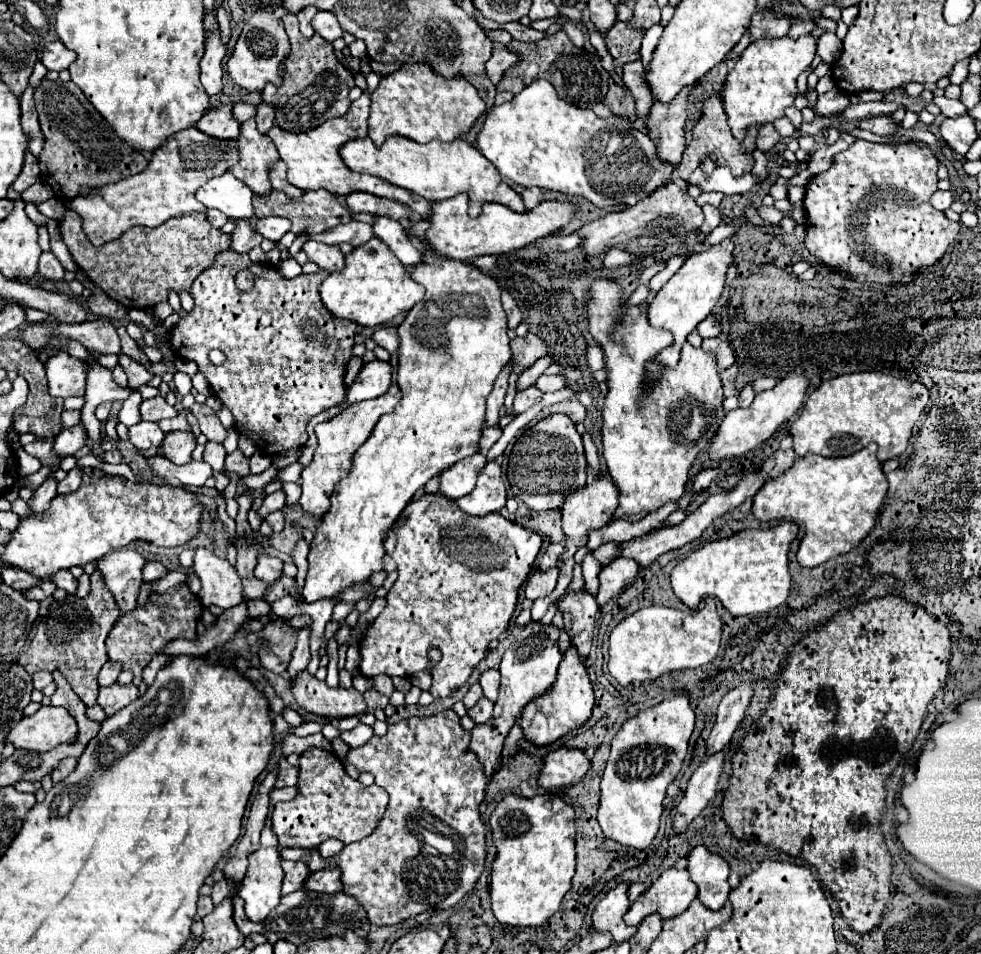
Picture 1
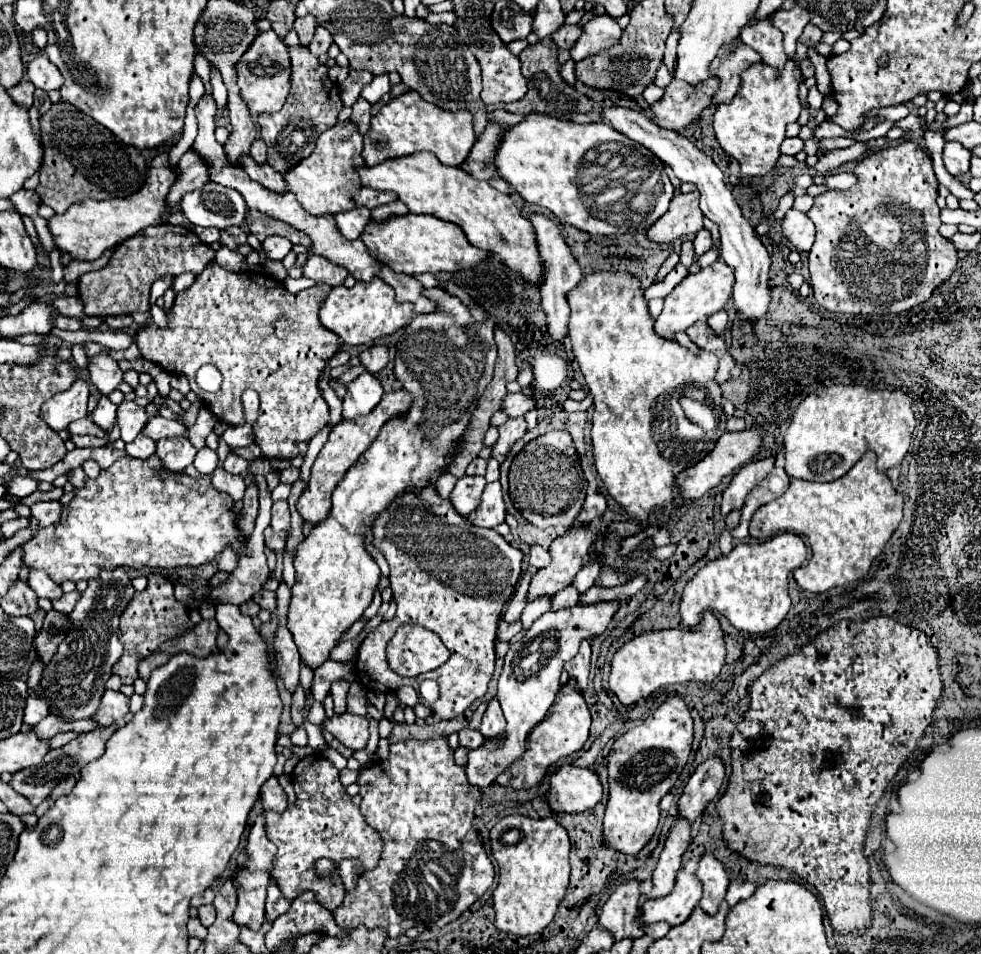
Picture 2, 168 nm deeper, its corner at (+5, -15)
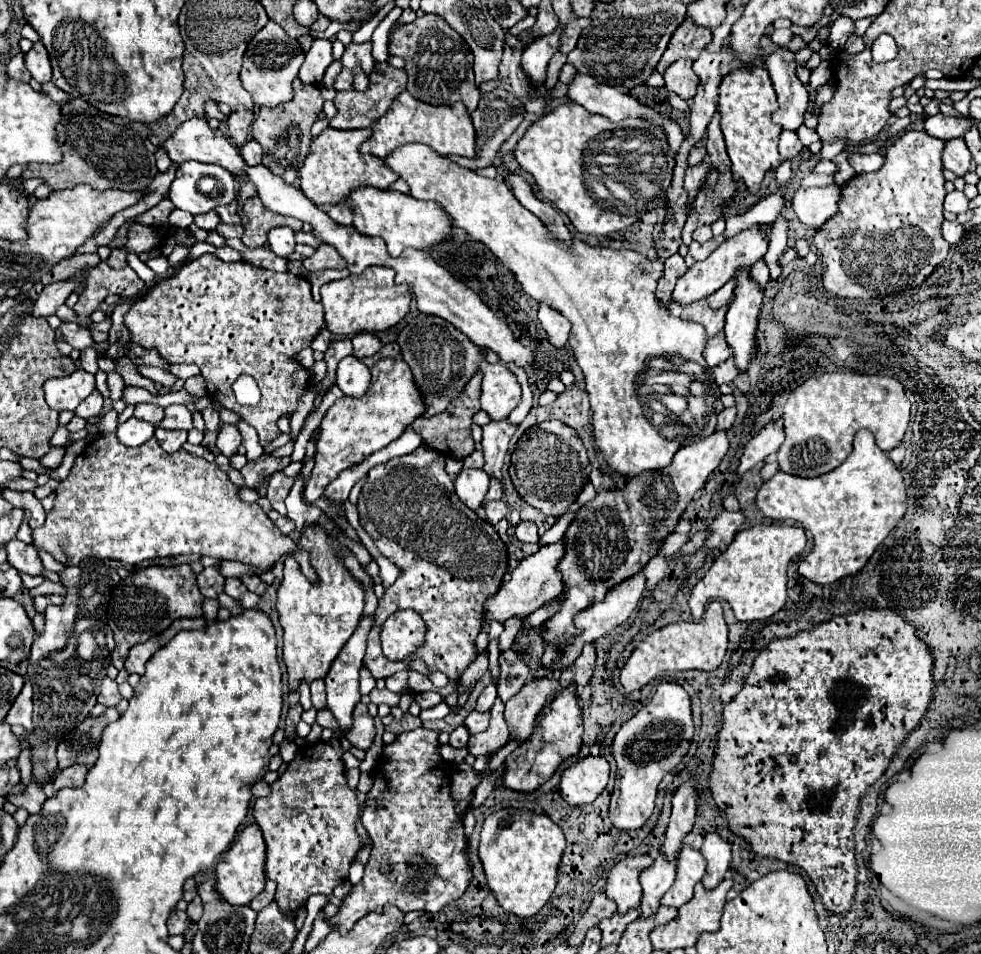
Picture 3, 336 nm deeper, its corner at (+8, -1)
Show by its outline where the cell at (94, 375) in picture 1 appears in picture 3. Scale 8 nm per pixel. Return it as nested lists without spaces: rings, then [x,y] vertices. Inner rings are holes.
[[[137,403],[135,405],[135,413],[133,417],[137,419],[143,419],[147,423],[153,423],[157,425],[161,419],[163,419],[163,409],[159,405],[145,405],[145,403]]]

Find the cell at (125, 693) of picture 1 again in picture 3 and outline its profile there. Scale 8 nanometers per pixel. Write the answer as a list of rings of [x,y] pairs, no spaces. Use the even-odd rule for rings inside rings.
[[[105,677],[105,679],[103,679],[103,685],[101,685],[101,693],[99,693],[99,697],[97,697],[97,703],[105,705],[105,707],[115,707],[121,699],[123,699],[123,697],[121,697],[121,693],[119,693],[117,681]]]

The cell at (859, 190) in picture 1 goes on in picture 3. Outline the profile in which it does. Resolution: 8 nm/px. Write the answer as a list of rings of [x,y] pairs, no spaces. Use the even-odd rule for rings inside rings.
[[[905,131],[897,137],[883,155],[881,169],[873,173],[855,175],[841,187],[839,211],[827,219],[815,233],[813,245],[817,247],[823,271],[827,273],[827,283],[831,283],[829,295],[841,297],[887,297],[895,291],[907,291],[919,287],[949,253],[949,243],[941,237],[943,223],[943,199],[945,199],[945,179],[941,165],[943,141],[927,135],[925,131]]]

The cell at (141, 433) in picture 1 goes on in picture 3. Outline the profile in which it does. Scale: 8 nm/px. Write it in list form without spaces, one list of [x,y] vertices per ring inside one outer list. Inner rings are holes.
[[[131,417],[125,423],[121,423],[115,433],[123,445],[137,447],[137,445],[143,445],[145,441],[149,441],[153,437],[153,431],[155,431],[155,427],[149,425],[147,421],[139,421],[139,419]]]

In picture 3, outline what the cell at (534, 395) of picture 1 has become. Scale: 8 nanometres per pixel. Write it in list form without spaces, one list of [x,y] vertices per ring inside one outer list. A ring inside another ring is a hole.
[[[509,419],[501,421],[491,421],[483,425],[483,453],[485,453],[485,471],[489,475],[495,475],[501,479],[501,467],[503,467],[503,457],[507,453],[507,443],[513,437],[517,425],[513,425]]]

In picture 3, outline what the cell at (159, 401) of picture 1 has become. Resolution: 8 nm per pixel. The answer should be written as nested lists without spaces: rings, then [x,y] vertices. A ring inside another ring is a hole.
[[[169,405],[165,409],[165,417],[161,419],[159,427],[163,429],[193,429],[193,423],[191,423],[191,411],[185,407],[185,405]]]

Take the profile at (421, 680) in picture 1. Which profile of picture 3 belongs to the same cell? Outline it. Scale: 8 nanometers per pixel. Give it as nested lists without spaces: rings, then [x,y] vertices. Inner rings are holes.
[[[399,671],[399,673],[391,675],[391,677],[387,677],[385,683],[387,683],[387,689],[389,689],[389,691],[399,693],[399,695],[405,693],[405,691],[409,689],[409,683],[407,683],[407,671]]]

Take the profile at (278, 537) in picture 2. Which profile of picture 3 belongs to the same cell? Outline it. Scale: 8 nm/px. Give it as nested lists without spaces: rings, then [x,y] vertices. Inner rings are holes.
[[[269,511],[267,513],[269,515],[269,519],[277,525],[277,529],[283,533],[283,535],[289,535],[293,529],[295,529],[295,525],[293,525],[293,521],[289,519],[289,517],[283,517],[283,515],[277,515],[275,511]]]

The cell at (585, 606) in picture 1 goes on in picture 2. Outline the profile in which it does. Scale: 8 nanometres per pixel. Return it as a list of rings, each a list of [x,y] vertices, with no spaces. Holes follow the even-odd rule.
[[[588,641],[580,645],[578,655],[572,661],[568,661],[564,669],[570,675],[570,679],[576,681],[576,689],[582,693],[588,685],[588,673],[590,673],[590,643]]]

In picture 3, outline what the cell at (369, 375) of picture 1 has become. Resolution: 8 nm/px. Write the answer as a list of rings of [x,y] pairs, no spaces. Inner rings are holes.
[[[349,355],[337,365],[337,385],[347,397],[363,397],[371,385],[371,371],[361,359]]]

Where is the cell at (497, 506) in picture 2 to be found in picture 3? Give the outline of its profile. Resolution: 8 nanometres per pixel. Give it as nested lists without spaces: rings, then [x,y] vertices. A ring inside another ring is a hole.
[[[499,499],[499,501],[487,501],[485,505],[483,505],[483,509],[485,509],[485,515],[487,515],[487,521],[491,523],[491,525],[497,525],[497,521],[501,521],[505,515],[507,515],[507,511],[509,511],[509,507]]]

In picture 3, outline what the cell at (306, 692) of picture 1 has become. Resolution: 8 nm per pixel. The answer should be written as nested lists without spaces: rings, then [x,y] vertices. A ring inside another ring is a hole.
[[[357,703],[353,711],[353,725],[347,731],[347,739],[351,745],[359,749],[367,749],[373,743],[375,737],[375,727],[373,727],[373,717],[367,711],[365,703]]]

